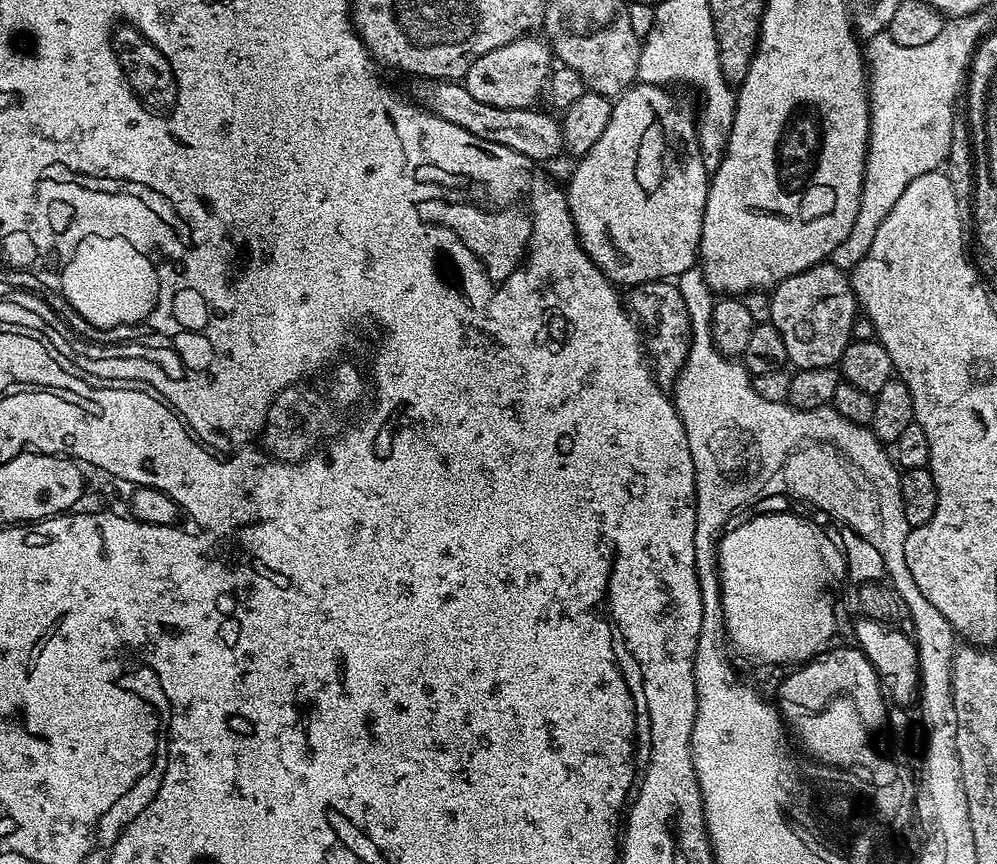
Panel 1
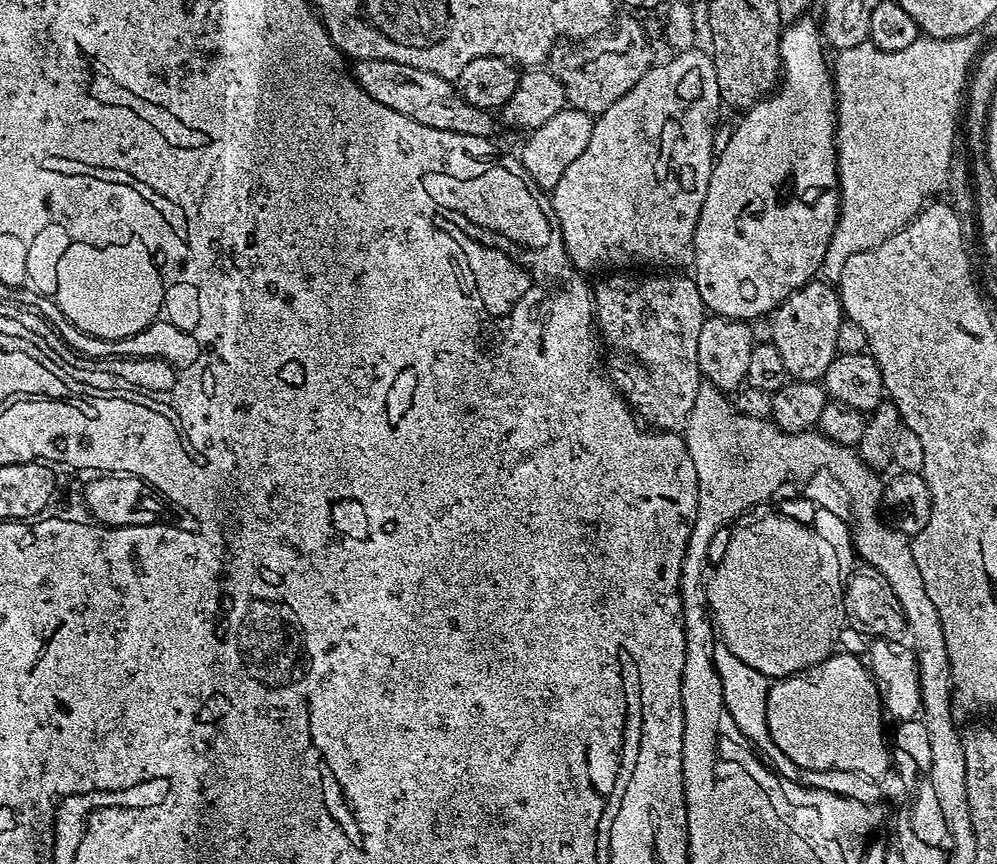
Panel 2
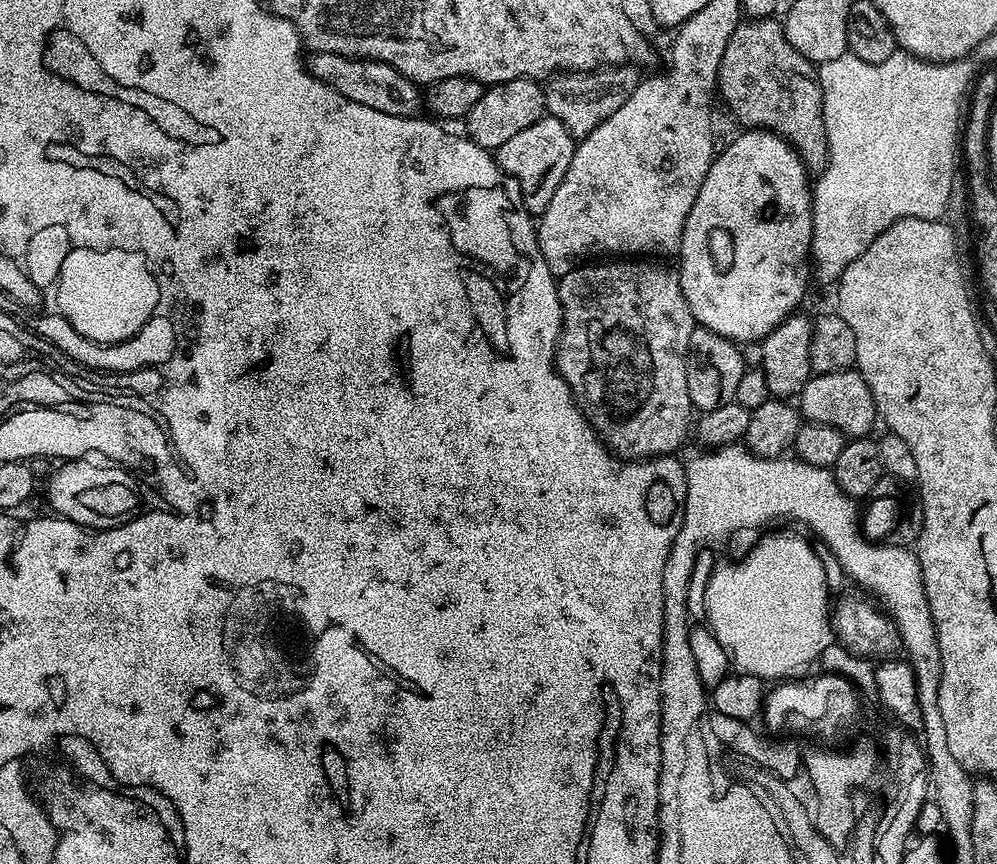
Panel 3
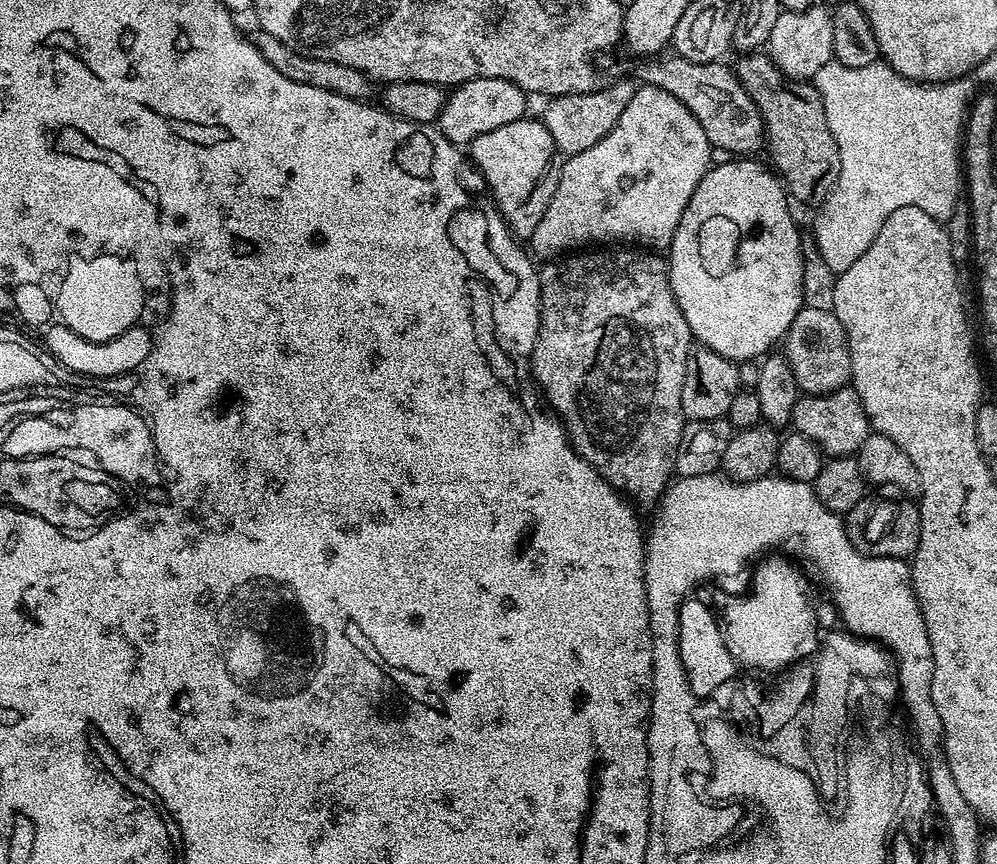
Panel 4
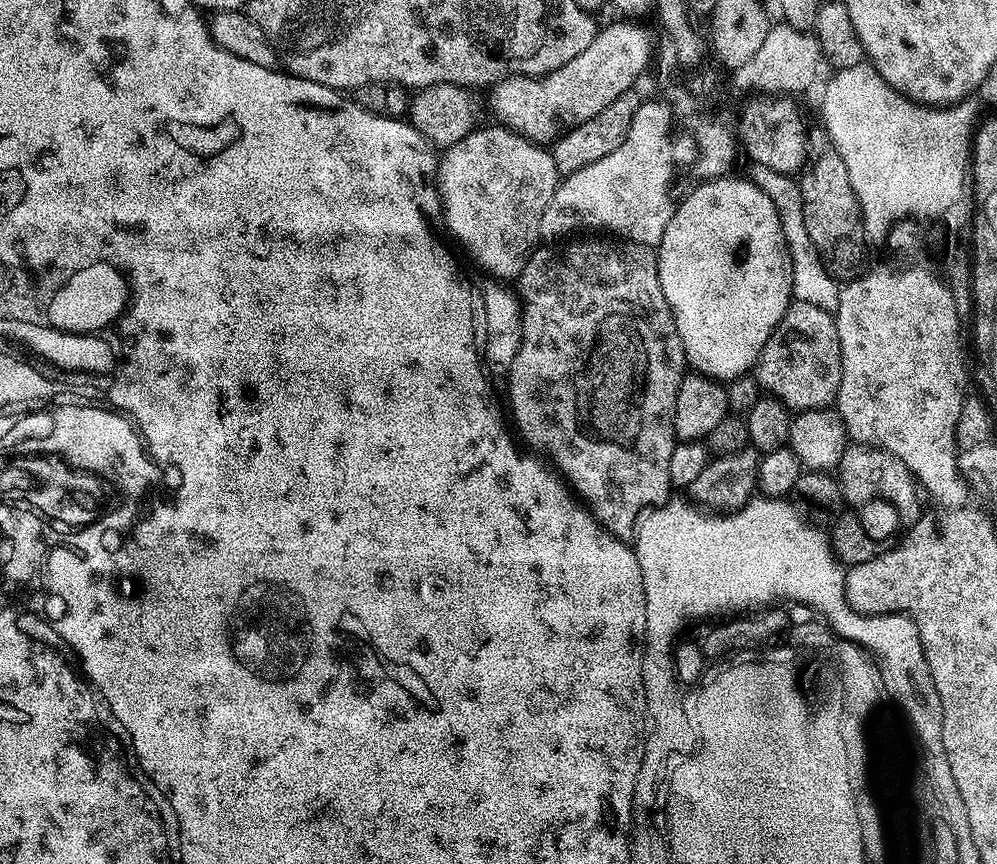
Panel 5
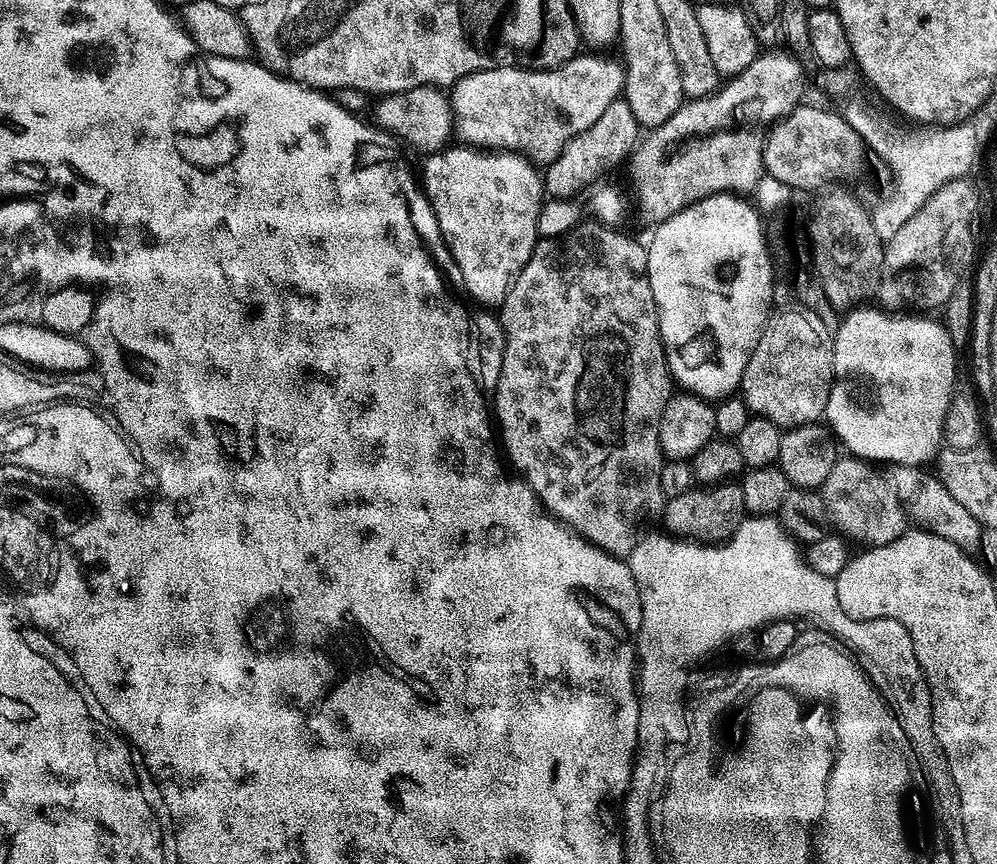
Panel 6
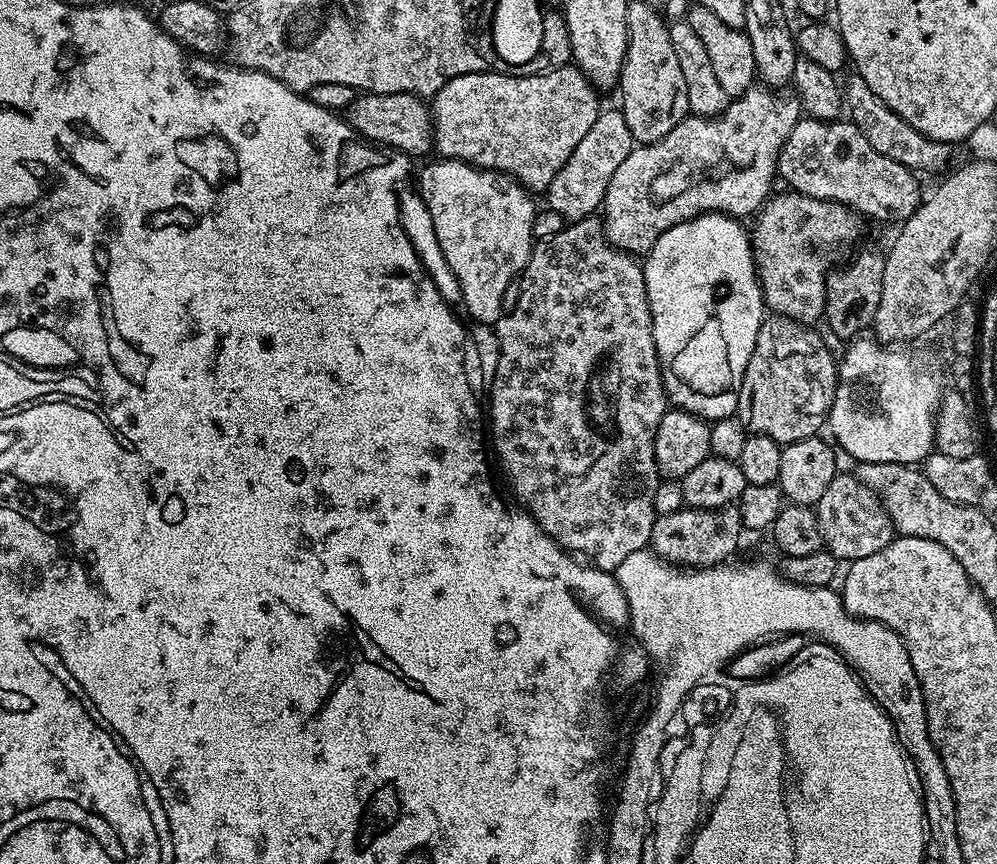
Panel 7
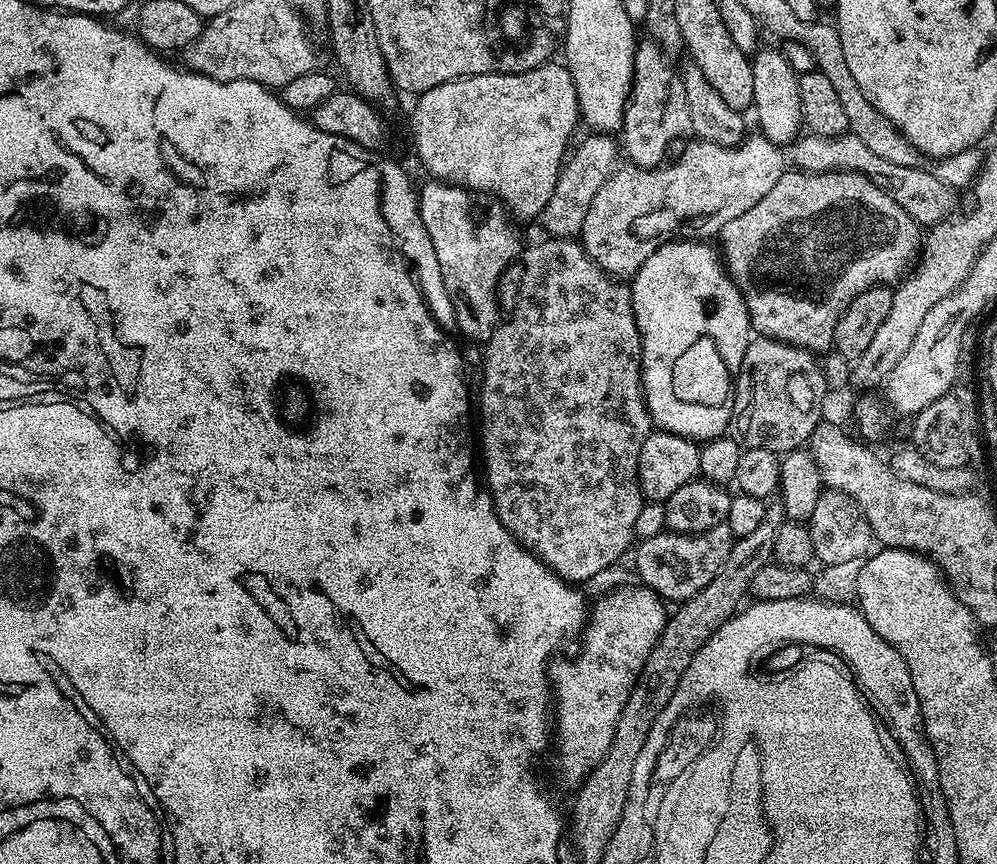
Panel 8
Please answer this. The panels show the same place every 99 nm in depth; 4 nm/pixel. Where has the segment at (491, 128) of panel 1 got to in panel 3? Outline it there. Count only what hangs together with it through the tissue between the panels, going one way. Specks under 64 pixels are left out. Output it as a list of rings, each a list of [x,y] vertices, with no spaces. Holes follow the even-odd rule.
[[[309,51],[306,56],[306,67],[310,75],[326,82],[342,98],[350,98],[350,102],[358,102],[361,106],[370,106],[370,110],[382,110],[382,114],[415,117],[422,108],[422,88],[406,74],[402,74],[394,66],[377,60],[350,58],[342,54]]]

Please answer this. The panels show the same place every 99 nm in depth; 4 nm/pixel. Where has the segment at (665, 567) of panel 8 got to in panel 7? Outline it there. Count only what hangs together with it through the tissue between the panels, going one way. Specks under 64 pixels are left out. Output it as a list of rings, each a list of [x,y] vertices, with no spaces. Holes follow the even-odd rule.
[[[736,506],[726,508],[679,508],[674,514],[657,516],[652,527],[651,551],[669,564],[683,566],[688,570],[699,570],[719,565],[740,544],[740,535],[746,529],[740,509]]]

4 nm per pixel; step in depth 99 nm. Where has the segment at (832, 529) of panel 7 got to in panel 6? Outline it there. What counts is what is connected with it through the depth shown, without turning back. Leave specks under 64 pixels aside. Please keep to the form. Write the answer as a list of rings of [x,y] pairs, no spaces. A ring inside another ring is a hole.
[[[851,454],[841,455],[826,474],[826,482],[822,485],[824,501],[833,525],[836,524],[841,533],[849,541],[877,548],[883,544],[894,542],[904,532],[909,531],[910,517],[900,501],[891,479],[879,472],[875,463],[862,460]]]

